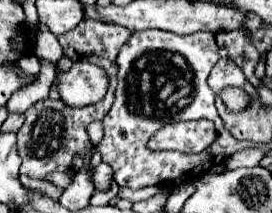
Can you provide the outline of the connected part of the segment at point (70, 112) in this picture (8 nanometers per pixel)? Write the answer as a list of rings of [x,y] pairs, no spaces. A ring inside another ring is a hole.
[[[109,83],[109,91],[107,95],[95,103],[95,105],[87,105],[87,107],[67,107],[61,101],[39,101],[35,105],[31,105],[27,109],[27,117],[23,127],[17,131],[17,151],[19,157],[23,159],[21,165],[21,173],[33,177],[33,179],[45,179],[49,173],[55,171],[67,171],[73,165],[73,153],[81,155],[85,153],[85,149],[79,149],[79,143],[83,143],[83,139],[89,141],[89,133],[87,133],[87,125],[93,121],[101,121],[107,111],[111,109],[111,103],[115,99],[115,85]]]

